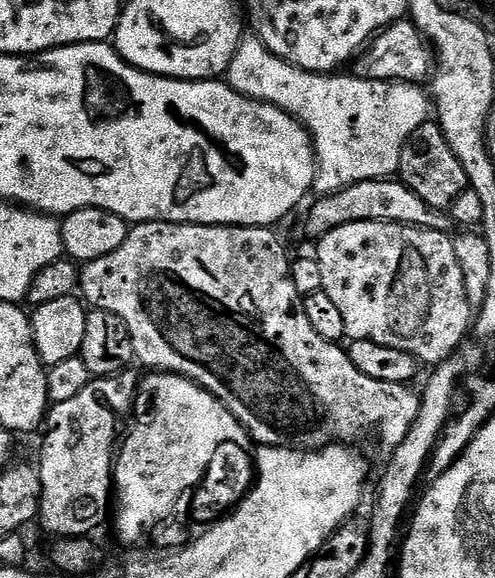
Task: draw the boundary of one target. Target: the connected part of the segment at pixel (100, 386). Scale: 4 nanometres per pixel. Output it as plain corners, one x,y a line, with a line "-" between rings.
129,369
120,372
115,377
96,377
86,385
86,389
82,389
82,393
70,397
70,401
62,401
61,403
52,403
50,410
46,416
46,428
48,432
44,435
44,448
40,451
40,463
38,462
38,470
40,472
40,513
39,522
44,522
46,530
52,534
52,537
88,537
93,534
92,530
99,525
104,519
104,514
110,511
110,496
114,491
114,448
118,443
118,435
116,439
116,411
124,411
128,407
128,391
135,392
138,387
138,375
136,379
135,370

